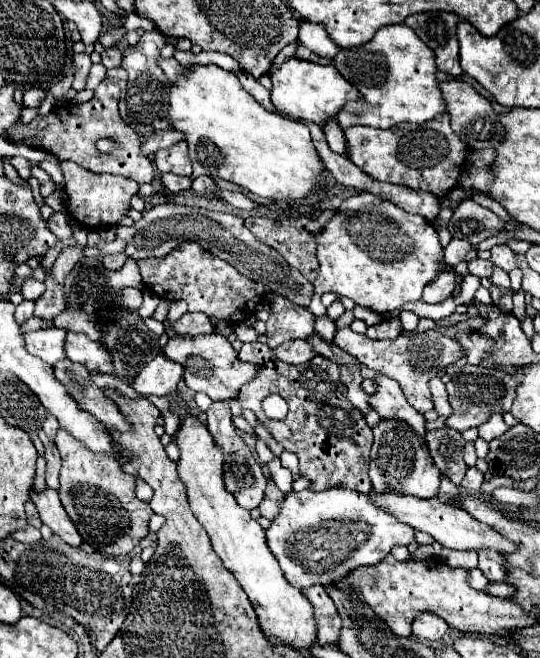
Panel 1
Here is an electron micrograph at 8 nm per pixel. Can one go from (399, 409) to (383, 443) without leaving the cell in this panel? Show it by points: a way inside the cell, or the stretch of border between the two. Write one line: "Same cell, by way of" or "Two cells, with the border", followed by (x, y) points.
Two cells, with the border (381, 420), (396, 420), (406, 422), (414, 430), (414, 433), (418, 436), (418, 439), (421, 439), (421, 442), (424, 443)

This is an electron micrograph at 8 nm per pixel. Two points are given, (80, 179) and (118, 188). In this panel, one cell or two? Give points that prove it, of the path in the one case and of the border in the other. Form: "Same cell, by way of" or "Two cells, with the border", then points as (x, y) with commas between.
Same cell, by way of (98, 188)

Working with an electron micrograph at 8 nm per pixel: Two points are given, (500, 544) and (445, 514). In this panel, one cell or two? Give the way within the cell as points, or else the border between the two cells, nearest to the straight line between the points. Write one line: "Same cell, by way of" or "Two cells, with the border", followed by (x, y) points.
Same cell, by way of (472, 537)

